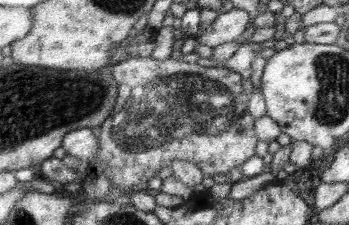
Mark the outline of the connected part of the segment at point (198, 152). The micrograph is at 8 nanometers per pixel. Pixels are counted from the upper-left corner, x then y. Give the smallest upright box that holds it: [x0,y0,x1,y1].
[93,57,257,195]

